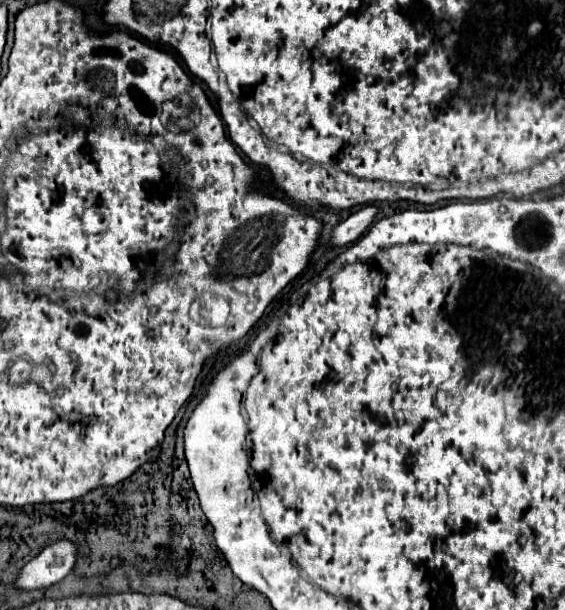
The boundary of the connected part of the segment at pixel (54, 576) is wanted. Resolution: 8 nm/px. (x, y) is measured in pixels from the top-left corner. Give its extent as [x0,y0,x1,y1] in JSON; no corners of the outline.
[16,540,78,590]

